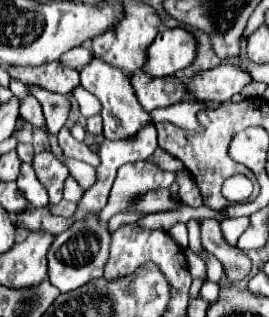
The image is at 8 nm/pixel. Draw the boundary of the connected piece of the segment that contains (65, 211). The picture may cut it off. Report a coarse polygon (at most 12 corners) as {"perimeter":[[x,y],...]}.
{"perimeter":[[69,201],[49,205],[53,215],[73,217],[73,211],[77,211],[75,203]]}

